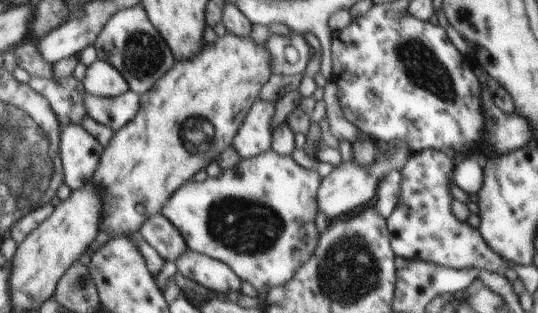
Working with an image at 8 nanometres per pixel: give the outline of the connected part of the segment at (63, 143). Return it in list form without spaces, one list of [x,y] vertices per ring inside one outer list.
[[[64,125],[60,136],[60,156],[64,170],[64,183],[73,191],[91,182],[101,166],[105,148],[83,125]]]

